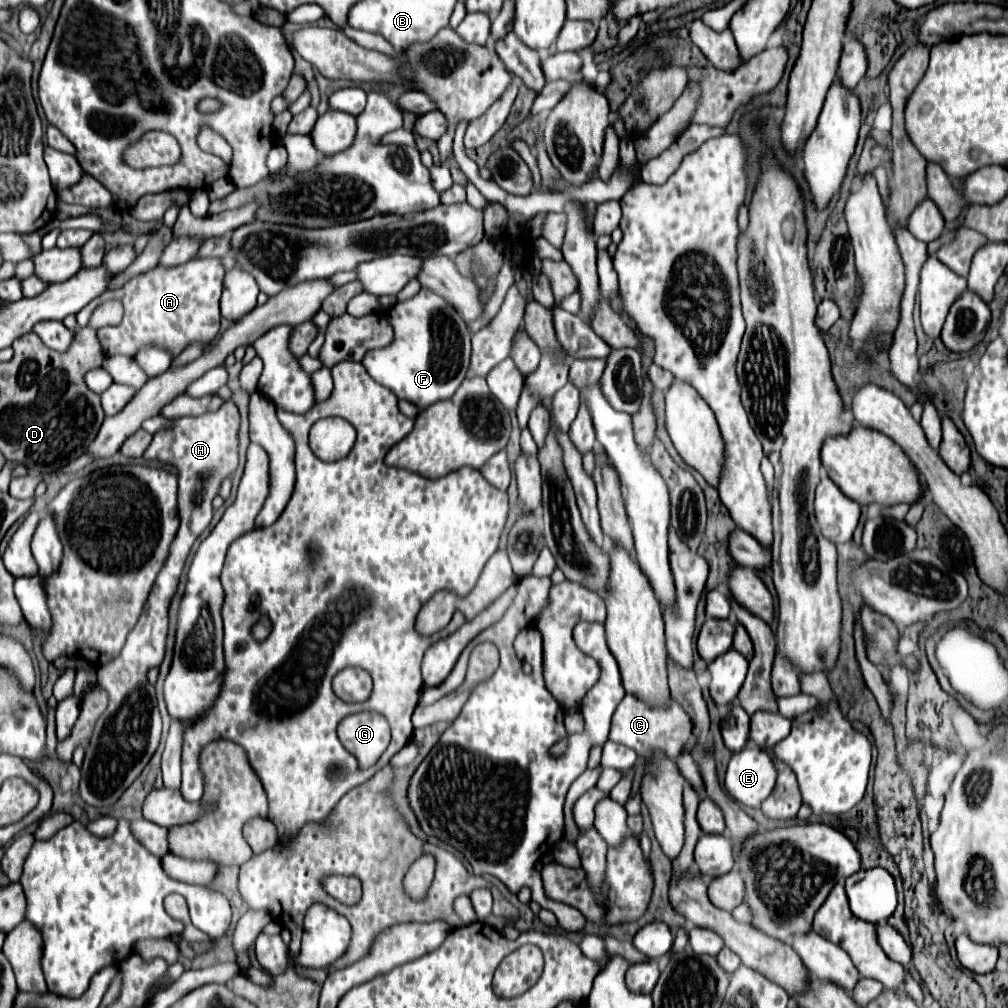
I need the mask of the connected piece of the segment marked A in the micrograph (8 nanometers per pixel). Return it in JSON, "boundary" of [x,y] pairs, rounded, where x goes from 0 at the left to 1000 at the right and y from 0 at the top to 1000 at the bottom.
{"boundary":[[[192,256],[192,258],[187,258],[179,264],[173,264],[173,266],[151,266],[143,272],[137,272],[133,274],[121,288],[111,288],[111,290],[103,290],[101,294],[97,294],[97,298],[91,298],[85,306],[81,306],[77,310],[77,323],[83,325],[87,323],[87,317],[91,313],[91,310],[105,298],[115,298],[119,296],[121,298],[121,304],[123,304],[123,315],[117,323],[105,323],[105,325],[99,325],[97,327],[97,337],[99,337],[99,343],[101,343],[101,349],[105,353],[115,353],[115,351],[121,351],[121,353],[127,353],[127,355],[133,355],[137,351],[137,345],[143,345],[143,343],[157,343],[157,345],[165,345],[173,355],[190,339],[198,339],[202,341],[202,345],[206,345],[216,329],[218,329],[218,292],[220,292],[220,278],[222,278],[222,264],[218,262],[216,256]]]}

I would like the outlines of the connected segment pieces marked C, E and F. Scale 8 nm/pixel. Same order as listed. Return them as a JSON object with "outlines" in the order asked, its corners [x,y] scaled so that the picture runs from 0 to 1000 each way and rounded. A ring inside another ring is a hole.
{"outlines":[[[[625,688],[619,690],[619,694],[613,698],[609,710],[607,710],[607,720],[605,720],[605,730],[603,734],[609,734],[613,738],[621,738],[623,742],[631,744],[635,752],[645,752],[647,744],[659,744],[663,752],[671,752],[677,740],[683,736],[687,724],[685,710],[677,704],[677,700],[667,694],[661,702],[651,702],[645,700]]],[[[740,740],[736,746],[730,746],[722,758],[720,784],[730,796],[754,802],[766,788],[770,770],[772,766],[766,750],[754,742]]],[[[419,286],[411,296],[387,304],[383,308],[383,317],[391,325],[391,337],[383,345],[367,347],[363,351],[359,361],[365,367],[365,371],[375,381],[389,387],[395,395],[405,397],[415,405],[423,405],[435,397],[446,395],[462,375],[466,361],[466,329],[456,312],[438,294],[431,292],[427,286]]]]}

